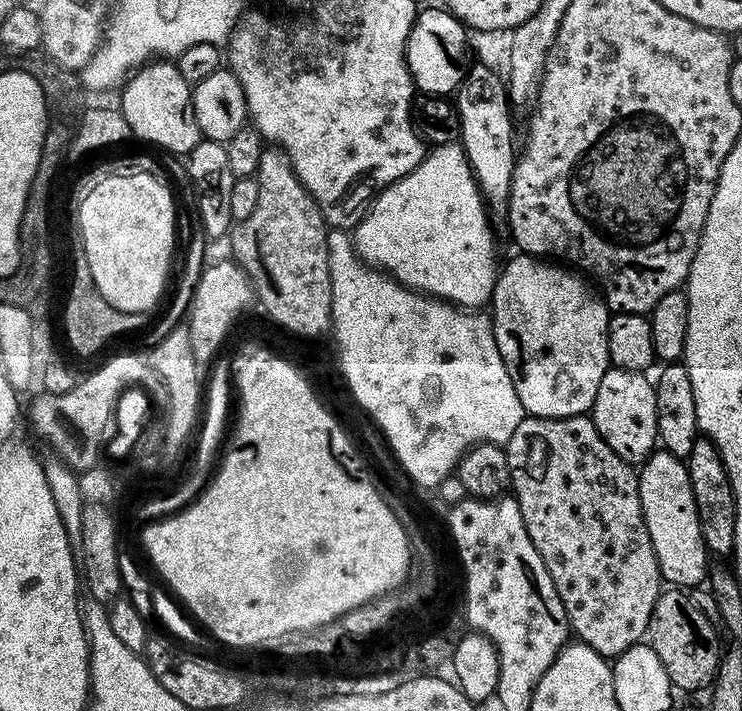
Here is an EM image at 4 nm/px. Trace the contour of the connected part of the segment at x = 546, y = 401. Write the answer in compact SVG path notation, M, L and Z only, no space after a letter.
M516 254L505 268L503 265L499 269L490 301L494 342L498 342L498 354L502 354L502 362L514 382L514 390L518 390L518 398L527 415L579 416L587 413L598 394L602 374L608 372L610 309L583 282L575 271L527 254Z

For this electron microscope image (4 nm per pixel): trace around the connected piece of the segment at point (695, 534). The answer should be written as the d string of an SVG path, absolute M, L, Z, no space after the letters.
M653 451L638 468L638 498L642 502L642 518L646 522L650 542L658 558L661 581L680 590L692 590L703 585L710 567L710 553L704 545L702 526L698 526L698 506L694 506L694 490L690 490L687 463L669 452Z

